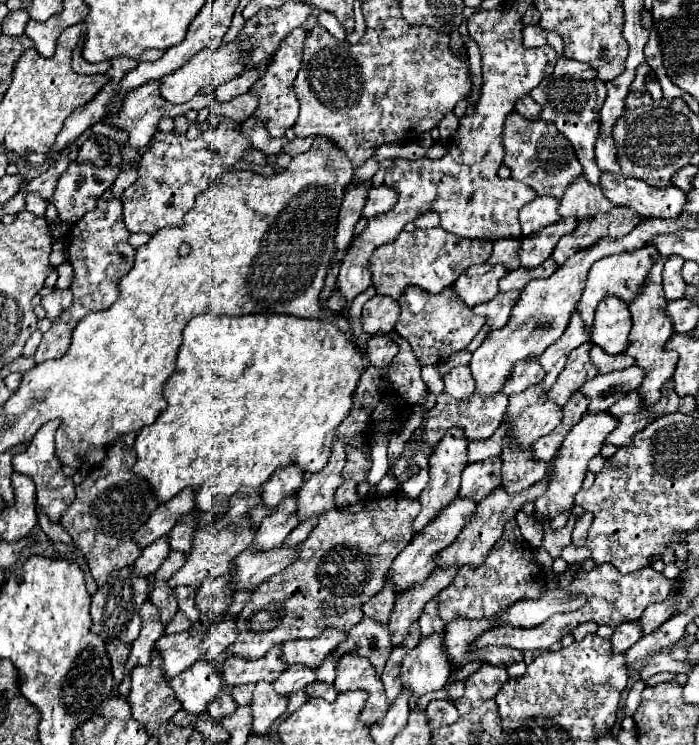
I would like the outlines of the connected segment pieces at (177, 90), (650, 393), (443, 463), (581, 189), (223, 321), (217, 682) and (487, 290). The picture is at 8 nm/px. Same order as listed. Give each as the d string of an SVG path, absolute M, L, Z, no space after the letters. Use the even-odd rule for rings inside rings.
M228 44L224 48L202 48L192 60L188 60L182 68L178 68L176 72L172 72L170 76L162 76L160 78L160 94L164 100L172 102L172 104L184 104L188 102L198 90L206 88L208 84L212 84L216 80L216 84L228 82L232 78L236 78L242 70L244 70L244 62L238 58L238 48L236 44Z
M664 258L660 260L660 264L656 264L656 268L652 268L652 276L648 278L648 288L644 288L644 292L630 304L632 332L630 332L630 344L624 350L624 354L632 356L636 360L636 366L644 370L644 380L636 392L640 394L642 404L646 408L660 400L662 386L672 378L672 372L676 368L676 352L668 352L664 348L666 340L672 336L672 324L668 324L664 316L660 316L660 308L664 308L664 300L666 300L662 292L662 266L664 266Z
M452 428L452 432L448 432L448 436L444 436L444 440L438 444L436 452L430 456L430 462L428 462L428 472L430 472L430 482L428 486L422 490L422 494L418 496L418 502L422 506L420 514L416 516L414 520L414 532L422 532L436 516L442 508L446 508L452 500L456 500L456 492L460 488L460 472L464 470L464 466L468 464L466 462L466 440L464 440L464 434L460 432L460 428Z
M580 176L580 180L576 180L576 184L568 186L568 192L564 194L558 214L562 218L574 216L578 220L582 218L590 218L596 216L598 212L610 212L616 206L602 194L600 186L592 188L592 184L588 184L588 180L584 180L584 176Z
M212 314L196 316L184 328L176 370L170 374L170 378L164 384L164 396L166 396L168 408L158 414L154 424L144 426L138 432L138 436L136 436L136 442L134 442L136 464L132 466L132 472L138 478L148 482L150 490L154 492L154 496L156 496L156 500L160 504L168 502L182 488L192 488L194 490L196 508L204 510L204 512L212 512L216 516L222 516L226 512L228 500L238 490L264 486L278 468L296 466L296 468L300 468L306 474L316 474L316 472L320 472L324 468L324 464L328 464L334 432L342 424L342 420L348 416L348 412L352 408L352 394L354 394L354 390L358 386L360 374L366 368L366 364L368 364L366 356L362 356L358 352L358 346L352 342L352 332L344 334L332 322L324 322L324 320L296 320L296 316L234 316L234 318L212 316Z
M198 660L190 668L174 676L170 680L170 686L176 692L182 710L190 714L202 714L220 692L222 680L208 660Z
M492 264L472 266L460 274L452 290L468 308L474 308L476 304L488 302L492 300L492 296L498 294L496 284L504 274L506 274L504 266L492 266Z

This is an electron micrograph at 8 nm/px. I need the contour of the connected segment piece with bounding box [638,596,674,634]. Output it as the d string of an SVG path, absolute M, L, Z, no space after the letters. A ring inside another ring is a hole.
M672 596L664 602L658 602L658 604L652 604L644 610L644 614L640 616L638 624L642 628L642 634L650 634L654 632L660 624L664 624L670 616L672 616Z

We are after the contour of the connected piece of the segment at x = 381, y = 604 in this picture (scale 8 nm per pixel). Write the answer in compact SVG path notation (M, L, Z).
M384 584L382 592L372 596L372 600L368 600L362 606L362 612L366 618L372 618L378 624L388 624L394 602L396 602L396 598L392 596L392 588L388 588L388 584Z

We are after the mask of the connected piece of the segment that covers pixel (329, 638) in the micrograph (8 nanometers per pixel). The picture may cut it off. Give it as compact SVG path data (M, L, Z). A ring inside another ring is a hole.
M324 632L320 640L294 640L288 644L282 644L280 660L286 666L302 664L308 668L318 668L328 656L328 652L334 652L340 642L346 640L344 632Z

